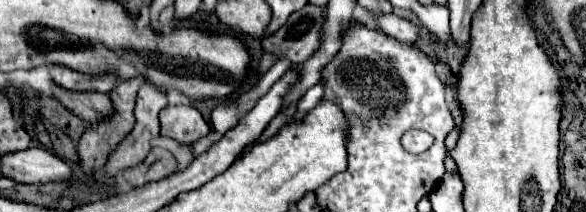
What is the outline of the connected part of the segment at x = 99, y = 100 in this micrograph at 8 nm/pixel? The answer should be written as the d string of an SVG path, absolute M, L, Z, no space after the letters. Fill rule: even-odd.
M52 83L52 93L68 111L90 123L112 113L112 101L106 93L64 91L64 87L56 87L56 83Z

